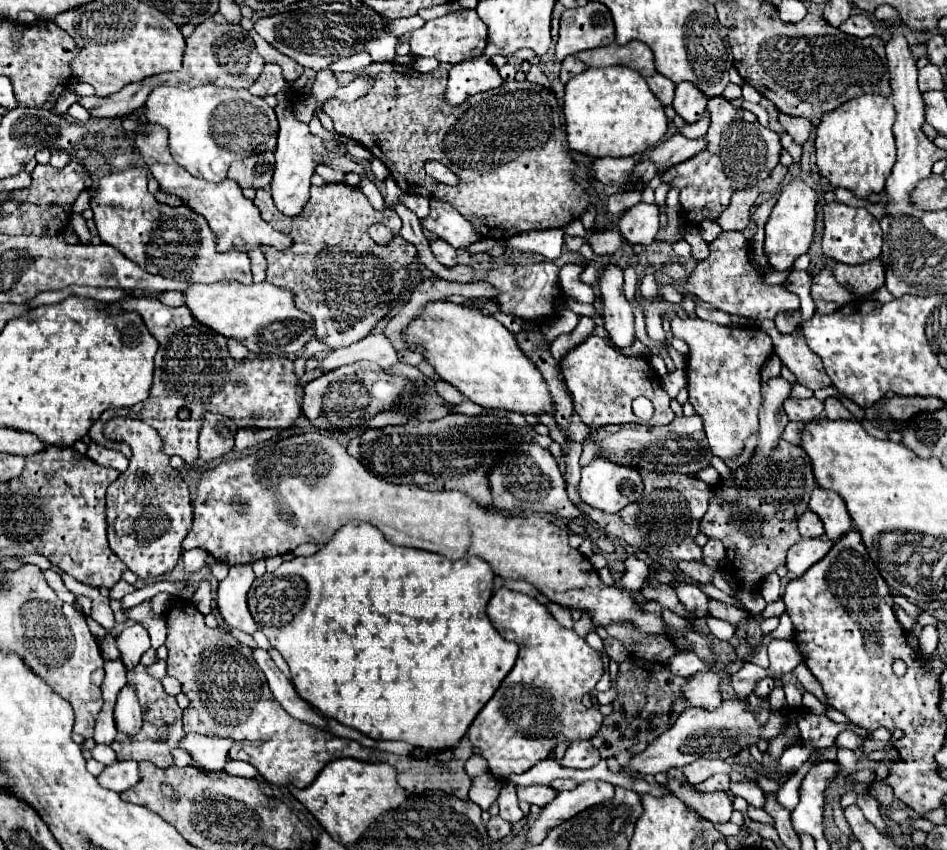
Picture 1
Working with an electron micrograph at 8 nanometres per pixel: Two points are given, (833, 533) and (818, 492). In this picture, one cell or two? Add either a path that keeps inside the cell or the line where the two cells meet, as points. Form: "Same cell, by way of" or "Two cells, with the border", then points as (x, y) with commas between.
Same cell, by way of (835, 523), (828, 510)

